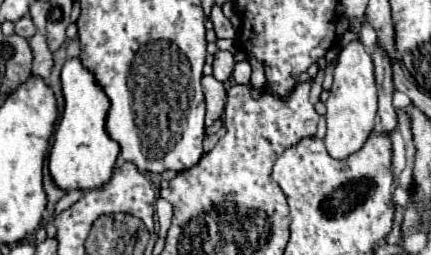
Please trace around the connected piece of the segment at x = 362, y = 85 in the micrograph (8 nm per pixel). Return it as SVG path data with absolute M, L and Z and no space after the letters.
M360 39L350 41L338 53L338 63L334 69L334 85L330 89L330 97L326 101L326 151L334 159L346 159L350 153L362 149L366 137L376 125L376 83L374 83L374 63L366 53L366 47Z

